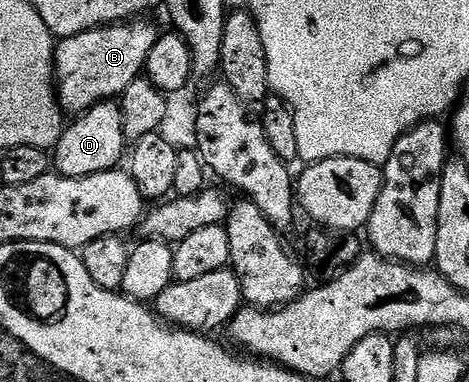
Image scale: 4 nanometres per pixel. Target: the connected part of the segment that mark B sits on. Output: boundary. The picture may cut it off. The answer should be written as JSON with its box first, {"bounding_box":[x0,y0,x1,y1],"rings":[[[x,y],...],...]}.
{"bounding_box":[54,19,162,115],"rings":[[[148,19],[105,25],[103,29],[91,29],[57,40],[54,84],[60,108],[65,114],[79,115],[98,103],[119,98],[126,87],[144,73],[150,51],[162,35],[154,22],[144,20]]]}

